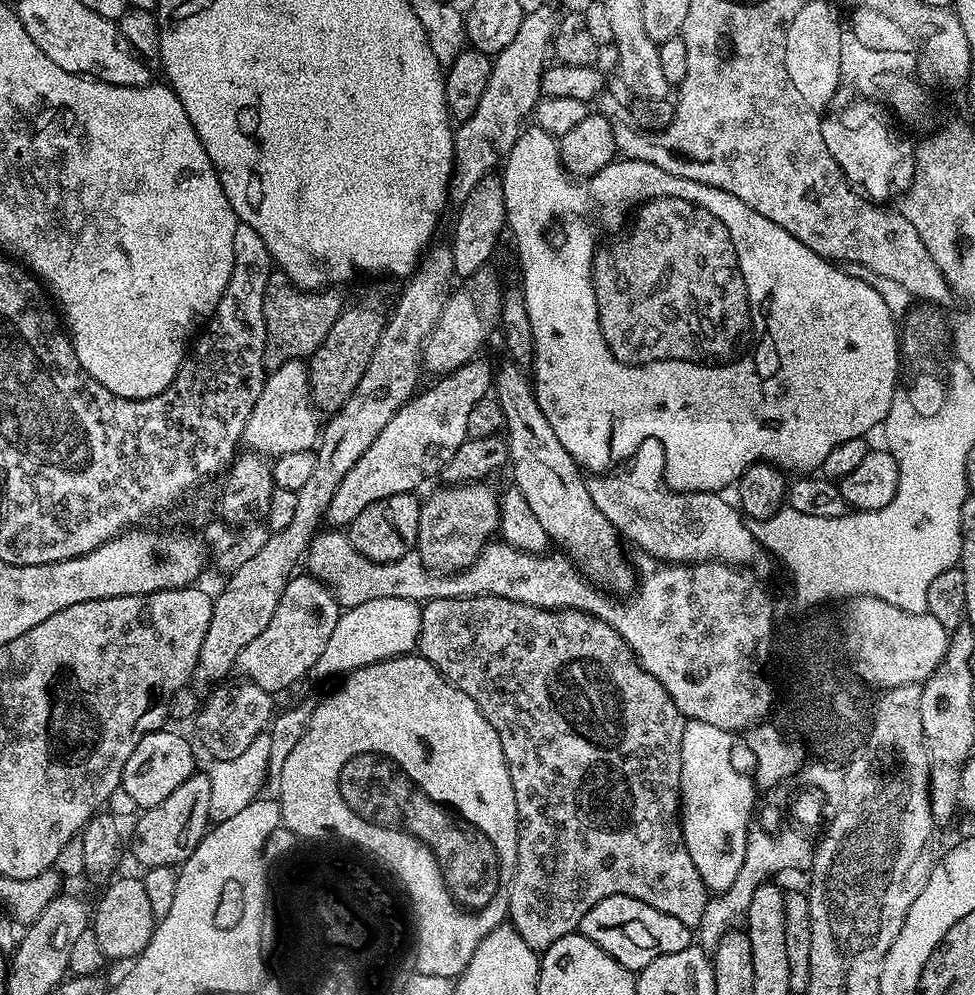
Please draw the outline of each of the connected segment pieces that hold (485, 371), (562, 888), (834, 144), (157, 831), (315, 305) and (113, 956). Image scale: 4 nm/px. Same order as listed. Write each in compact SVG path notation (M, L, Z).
M473 358L453 372L441 375L437 379L440 381L433 388L428 388L425 392L417 391L407 404L396 411L394 418L390 418L386 426L382 426L382 434L378 434L366 454L362 454L362 458L354 462L350 474L342 478L342 486L338 486L338 490L334 490L334 496L330 498L326 520L332 523L329 525L333 529L340 530L351 524L354 518L358 518L358 514L362 514L362 510L366 510L366 506L382 498L390 498L394 494L415 493L419 484L426 483L431 476L439 477L443 473L446 462L454 458L454 450L458 450L458 446L462 446L462 442L469 439L470 410L474 410L474 406L478 406L478 402L485 399L494 388L493 365L490 366L480 359Z
M461 596L458 600L430 600L421 607L421 632L419 655L425 656L446 679L452 681L462 694L470 694L480 713L494 726L502 742L502 754L510 770L510 782L514 786L514 802L518 806L518 854L516 873L508 899L508 915L512 928L518 930L522 942L543 954L558 938L577 931L594 906L602 898L629 896L654 906L662 914L678 918L688 928L699 929L702 918L710 906L708 887L698 874L698 866L684 845L680 829L680 775L682 774L682 730L686 720L680 715L678 706L666 694L662 682L648 673L636 660L618 633L606 622L584 612L569 612L550 608L535 608L522 602L514 602L505 596Z
M844 112L841 116L821 119L822 142L826 142L826 150L838 162L844 171L848 183L855 186L867 199L873 202L888 202L891 196L899 197L908 191L916 169L916 153L911 147L907 148L898 137L892 133L892 128L876 112Z
M197 770L192 773L190 778L186 778L186 782L182 782L182 786L178 786L171 792L170 798L166 798L166 802L158 802L158 806L143 809L139 813L136 829L132 832L132 856L141 864L141 869L147 870L154 866L176 868L185 864L190 858L190 854L194 854L198 842L202 842L202 838L208 833L210 827L208 817L210 814L210 784L209 773Z
M273 270L268 276L264 291L264 325L266 342L264 343L265 369L271 370L291 360L304 360L312 357L322 346L330 326L340 317L342 303L336 290L305 290L297 288L288 276L279 270Z
M139 875L137 876L124 876L121 878L121 880L113 879L111 883L112 885L109 886L108 889L105 890L104 893L100 896L100 901L97 902L96 908L94 904L94 911L91 913L90 916L90 930L94 934L94 938L98 938L98 946L102 946L102 954L109 960L125 960L125 962L131 961L133 958L140 955L140 952L142 950L146 950L146 946L150 943L152 940L152 935L154 934L154 930L156 929L158 918L154 914L152 910L150 910L150 902L148 900L148 897L146 895L146 888L144 886L144 881L141 879Z

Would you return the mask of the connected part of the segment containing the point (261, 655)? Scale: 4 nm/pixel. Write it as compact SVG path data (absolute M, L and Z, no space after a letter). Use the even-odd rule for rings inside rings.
M311 574L300 575L293 575L286 590L282 590L282 598L278 598L278 606L266 630L262 630L236 659L236 668L247 683L262 686L262 690L273 694L279 694L283 688L311 673L342 613L339 602L323 582Z

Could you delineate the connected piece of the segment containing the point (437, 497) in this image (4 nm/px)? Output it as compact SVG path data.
M486 482L447 485L425 497L419 512L415 549L429 571L451 574L465 570L499 531L499 495L489 486Z

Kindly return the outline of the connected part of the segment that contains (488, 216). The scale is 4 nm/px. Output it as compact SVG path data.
M496 174L484 176L482 182L478 182L478 186L474 186L474 190L470 190L466 202L459 204L457 212L460 213L456 216L456 225L452 228L452 241L450 241L452 271L457 277L467 278L473 276L474 273L480 271L481 268L489 263L488 259L491 258L492 250L495 248L496 243L499 242L500 235L505 235L508 219L506 218L503 179Z

